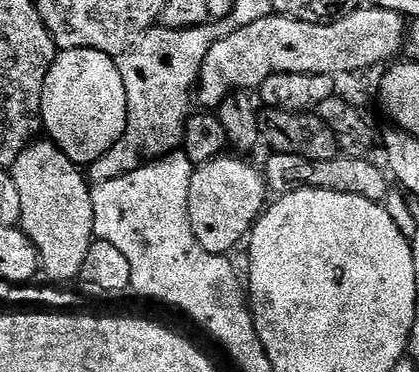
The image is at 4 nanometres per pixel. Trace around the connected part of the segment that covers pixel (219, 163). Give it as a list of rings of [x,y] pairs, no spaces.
[[[223,153],[194,168],[192,185],[188,188],[188,217],[192,221],[196,241],[200,241],[200,245],[213,255],[229,256],[230,250],[254,230],[268,203],[265,174],[242,159],[245,158],[234,153]]]

